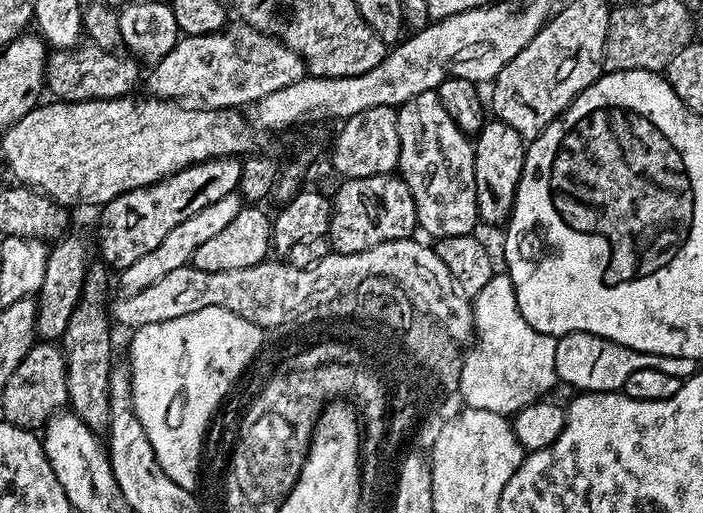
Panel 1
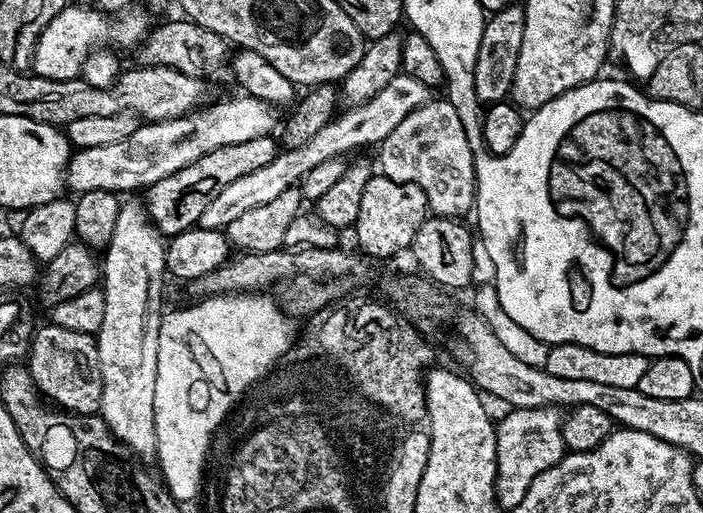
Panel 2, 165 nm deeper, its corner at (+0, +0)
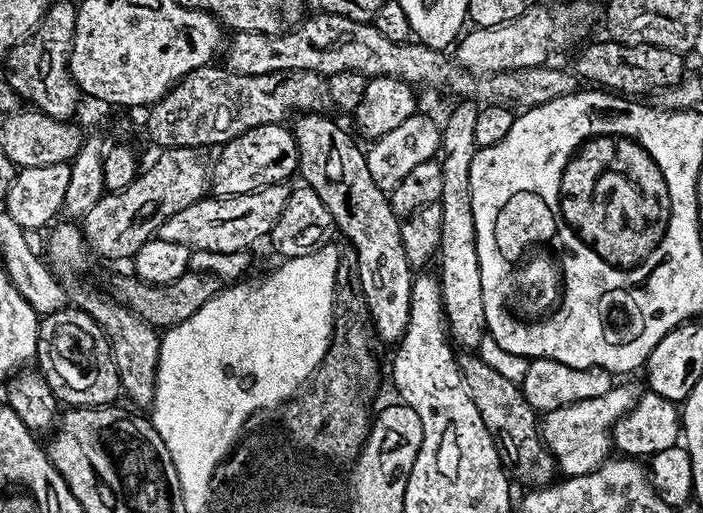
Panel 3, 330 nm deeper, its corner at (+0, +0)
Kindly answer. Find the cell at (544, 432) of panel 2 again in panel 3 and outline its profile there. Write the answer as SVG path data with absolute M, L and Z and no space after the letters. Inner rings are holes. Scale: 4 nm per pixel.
M617 383L598 398L586 398L570 406L558 406L558 410L543 413L540 420L540 436L550 454L556 459L556 467L565 477L590 474L599 464L609 459L613 451L612 428L615 423L636 405L641 389L632 384Z

